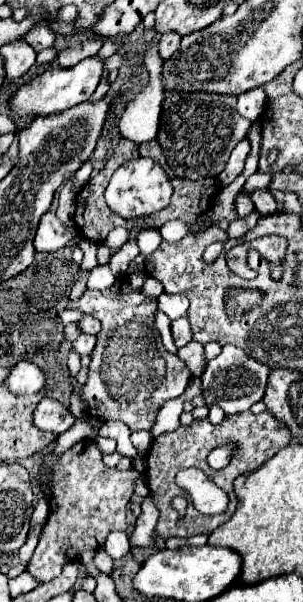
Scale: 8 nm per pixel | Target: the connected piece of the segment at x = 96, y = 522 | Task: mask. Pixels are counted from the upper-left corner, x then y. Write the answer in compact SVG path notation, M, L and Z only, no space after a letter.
M84 442L74 444L58 462L54 462L54 454L48 452L42 456L44 468L54 464L54 476L52 476L52 496L50 502L50 516L44 526L44 532L40 536L40 542L34 550L34 556L30 560L28 574L38 578L40 582L50 582L56 576L60 576L62 566L78 558L82 550L90 548L102 548L106 542L106 536L112 530L126 530L126 510L128 502L134 494L134 483L144 476L143 472L132 470L110 470L102 462L102 452L98 448L96 456L96 444L94 452L84 452Z

